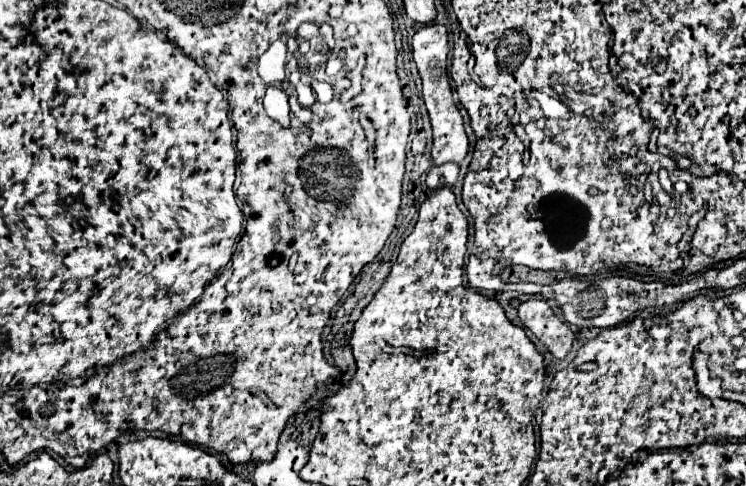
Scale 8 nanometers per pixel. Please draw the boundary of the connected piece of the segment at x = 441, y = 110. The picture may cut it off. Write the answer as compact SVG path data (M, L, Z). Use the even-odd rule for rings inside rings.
M434 23L416 30L416 34L412 38L412 50L414 50L414 62L418 72L420 72L420 78L422 78L422 94L432 126L431 156L433 164L435 166L448 162L460 164L468 154L468 136L466 136L464 120L460 116L460 110L454 104L452 88L448 74L446 74L446 68L448 68L446 56L448 56L450 50L446 27Z

